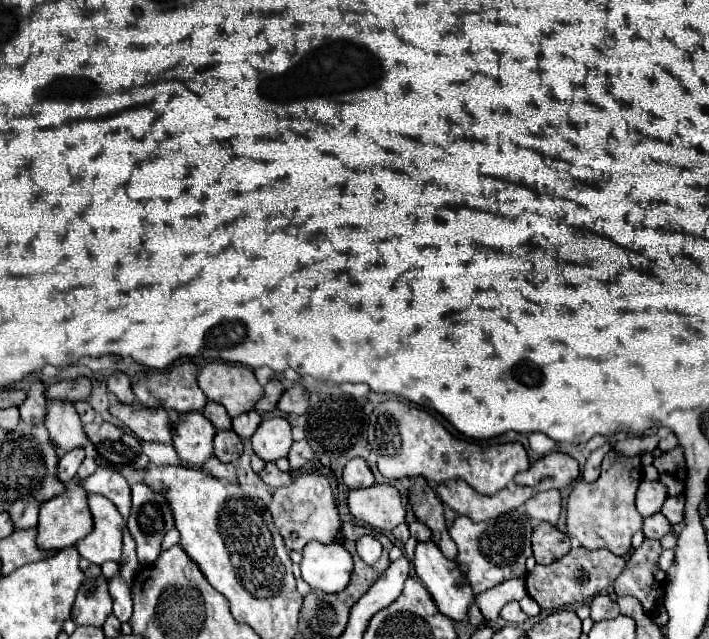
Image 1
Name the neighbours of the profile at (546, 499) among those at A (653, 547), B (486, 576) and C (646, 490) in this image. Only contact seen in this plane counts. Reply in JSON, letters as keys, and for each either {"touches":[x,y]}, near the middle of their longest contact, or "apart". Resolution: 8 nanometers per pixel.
{"A":"apart","B":{"touches":[527,515]},"C":"apart"}

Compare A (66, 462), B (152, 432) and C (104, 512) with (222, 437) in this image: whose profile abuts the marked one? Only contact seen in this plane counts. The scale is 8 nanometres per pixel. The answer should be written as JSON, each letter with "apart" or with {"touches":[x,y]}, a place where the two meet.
{"A":"apart","B":"apart","C":"apart"}

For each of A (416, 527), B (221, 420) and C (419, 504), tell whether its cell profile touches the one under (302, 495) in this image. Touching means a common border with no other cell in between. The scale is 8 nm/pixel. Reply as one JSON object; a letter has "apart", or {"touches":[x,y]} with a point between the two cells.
{"A":"apart","B":"apart","C":"apart"}

